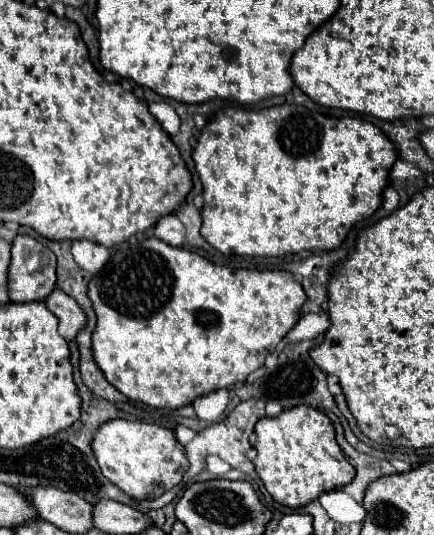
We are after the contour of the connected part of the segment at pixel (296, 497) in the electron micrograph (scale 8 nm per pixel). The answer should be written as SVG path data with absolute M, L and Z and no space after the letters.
M299 405L283 411L277 417L265 417L255 425L255 471L261 477L269 495L291 507L299 509L317 499L325 491L341 489L355 479L355 469L347 461L345 453L335 441L335 429L331 419L313 407Z

